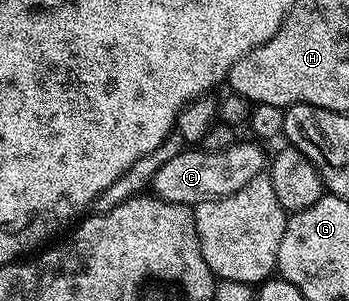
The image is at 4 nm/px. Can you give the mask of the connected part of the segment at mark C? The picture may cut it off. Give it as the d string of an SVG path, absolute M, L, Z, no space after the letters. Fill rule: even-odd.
M236 142L220 152L184 150L157 170L149 188L160 200L194 206L218 196L228 196L241 186L253 182L253 178L264 175L269 164L268 153L263 153L262 143L242 144Z

